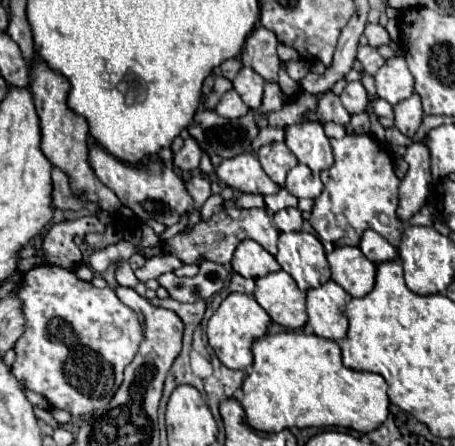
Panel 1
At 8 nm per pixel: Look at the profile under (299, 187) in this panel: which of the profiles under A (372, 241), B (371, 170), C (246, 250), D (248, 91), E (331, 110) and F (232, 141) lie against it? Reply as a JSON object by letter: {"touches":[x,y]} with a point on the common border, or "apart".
{"A":"apart","B":{"touches":[322,187]},"C":"apart","D":"apart","E":"apart","F":"apart"}

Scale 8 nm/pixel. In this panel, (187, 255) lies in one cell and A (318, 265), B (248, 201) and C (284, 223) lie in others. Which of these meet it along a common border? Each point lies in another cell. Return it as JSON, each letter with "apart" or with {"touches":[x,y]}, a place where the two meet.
{"A":{"touches":[276,244]},"B":{"touches":[247,208]},"C":{"touches":[274,224]}}

